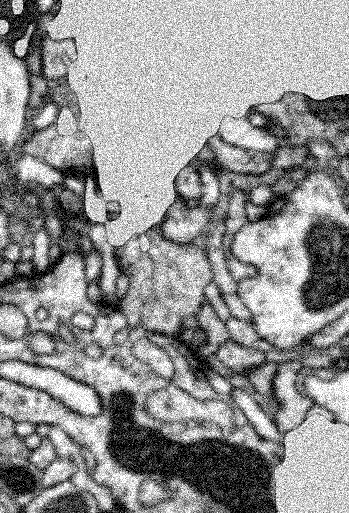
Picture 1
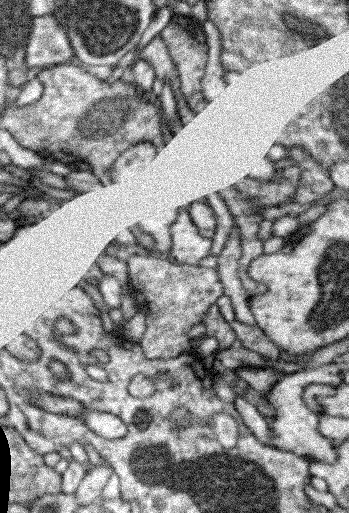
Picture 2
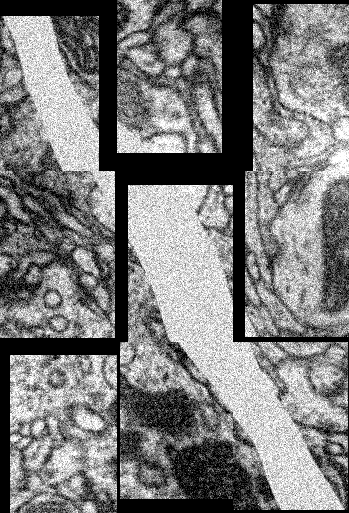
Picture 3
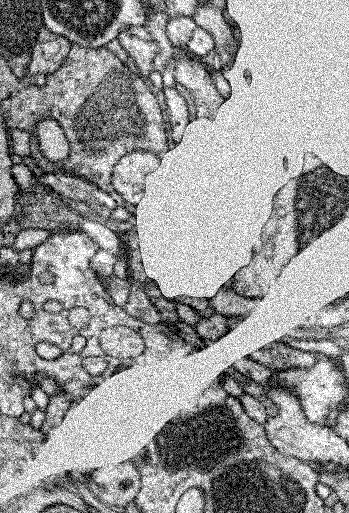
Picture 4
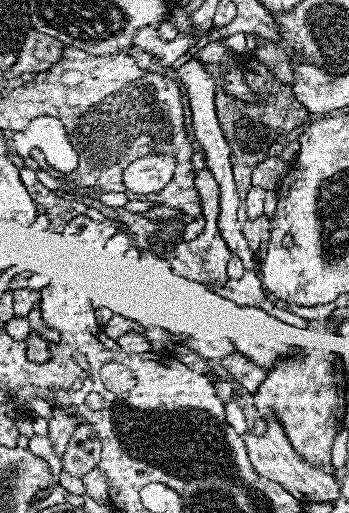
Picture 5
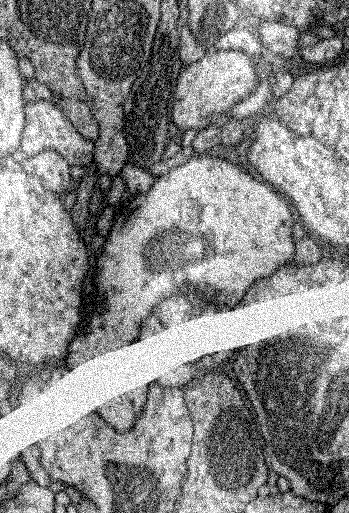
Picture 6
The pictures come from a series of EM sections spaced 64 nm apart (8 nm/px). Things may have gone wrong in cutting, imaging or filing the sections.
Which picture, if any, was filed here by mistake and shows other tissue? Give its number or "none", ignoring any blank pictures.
6

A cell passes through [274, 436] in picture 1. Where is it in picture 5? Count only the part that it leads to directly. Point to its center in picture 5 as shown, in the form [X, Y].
[238, 420]

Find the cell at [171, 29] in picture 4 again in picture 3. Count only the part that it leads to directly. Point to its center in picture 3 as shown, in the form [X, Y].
[201, 0]

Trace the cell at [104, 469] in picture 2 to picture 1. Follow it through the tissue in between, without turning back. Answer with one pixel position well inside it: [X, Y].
[61, 470]

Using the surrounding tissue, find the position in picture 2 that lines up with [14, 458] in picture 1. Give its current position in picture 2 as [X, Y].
[44, 489]

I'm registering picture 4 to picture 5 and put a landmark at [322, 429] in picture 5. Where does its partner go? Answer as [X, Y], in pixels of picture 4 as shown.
[333, 409]

